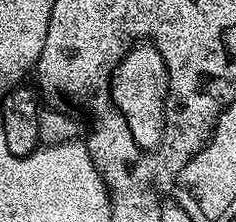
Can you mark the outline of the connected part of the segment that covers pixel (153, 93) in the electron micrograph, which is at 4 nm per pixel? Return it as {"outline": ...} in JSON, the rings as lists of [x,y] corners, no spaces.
{"outline":[[[142,42],[133,46],[111,78],[111,98],[115,107],[129,124],[134,142],[144,150],[158,149],[162,145],[167,123],[168,70],[164,58],[152,43]]]}

